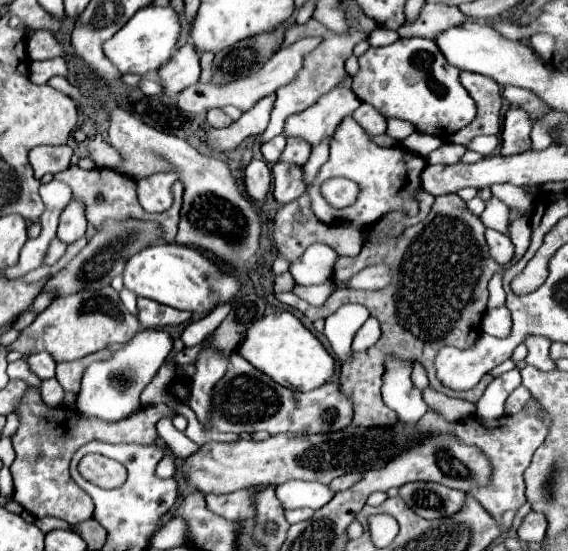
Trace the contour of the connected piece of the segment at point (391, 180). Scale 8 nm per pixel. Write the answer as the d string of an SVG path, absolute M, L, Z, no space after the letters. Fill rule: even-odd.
M346 117L332 141L330 141L330 159L322 165L322 169L318 171L316 179L310 183L308 187L308 197L312 199L312 211L314 215L326 223L326 225L374 225L378 219L382 219L388 213L400 211L406 213L408 217L418 213L418 191L422 189L422 171L424 171L426 163L420 155L408 151L402 145L396 147L376 147L370 137L366 135L366 131L352 119ZM328 177L346 177L354 183L358 183L360 193L354 205L344 207L340 211L330 209L330 205L322 199L320 195L320 183L326 181Z

